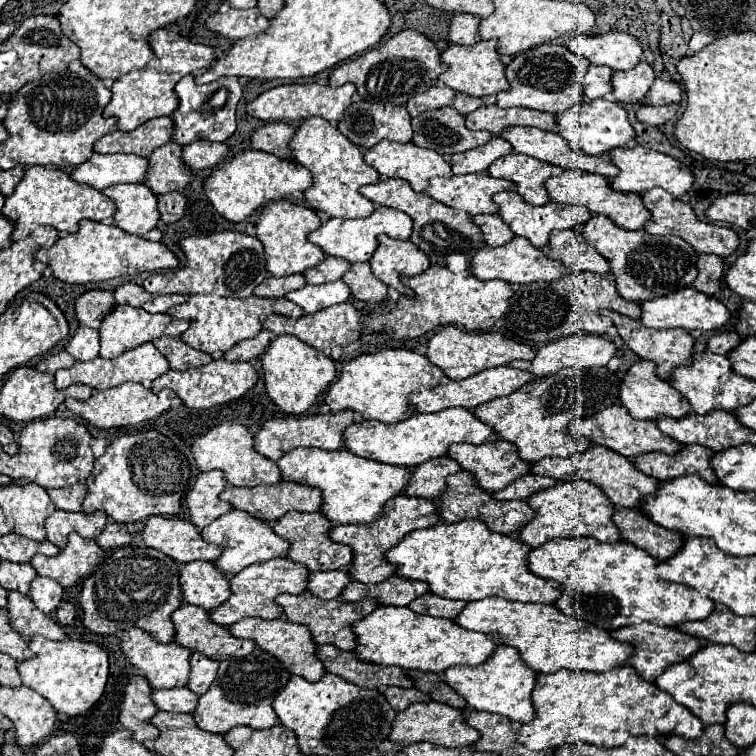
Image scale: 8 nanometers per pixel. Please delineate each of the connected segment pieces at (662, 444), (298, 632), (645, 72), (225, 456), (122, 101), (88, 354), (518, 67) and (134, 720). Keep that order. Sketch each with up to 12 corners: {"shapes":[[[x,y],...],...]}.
{"shapes":[[[623,405],[569,423],[585,437],[625,457],[677,453],[681,443],[655,421],[629,417]],[[247,617],[231,627],[307,681],[325,675],[303,625]],[[645,61],[635,69],[615,71],[613,99],[639,105],[655,73]],[[241,423],[215,425],[191,445],[201,471],[235,487],[275,485],[277,463]],[[169,29],[141,71],[119,77],[105,117],[121,131],[177,109],[177,81],[209,69],[215,47]],[[81,325],[65,351],[77,361],[99,357],[99,331]],[[545,43],[515,55],[497,105],[563,113],[589,61]],[[135,675],[125,685],[119,721],[133,739],[157,739],[159,711],[151,685]]]}

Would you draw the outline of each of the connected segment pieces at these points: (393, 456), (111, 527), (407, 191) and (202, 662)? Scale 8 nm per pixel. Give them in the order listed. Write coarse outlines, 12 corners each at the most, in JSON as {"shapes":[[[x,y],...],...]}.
{"shapes":[[[465,407],[357,421],[345,447],[417,467],[495,431]],[[111,521],[95,541],[103,549],[129,545],[127,525]],[[409,181],[361,187],[377,205],[413,219],[411,241],[427,255],[473,255],[485,245],[473,217]],[[191,655],[187,687],[203,695],[213,683],[219,661]]]}

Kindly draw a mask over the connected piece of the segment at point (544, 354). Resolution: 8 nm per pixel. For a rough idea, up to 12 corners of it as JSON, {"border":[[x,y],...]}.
{"border":[[575,333],[543,345],[527,371],[603,367],[617,347],[609,337]]}

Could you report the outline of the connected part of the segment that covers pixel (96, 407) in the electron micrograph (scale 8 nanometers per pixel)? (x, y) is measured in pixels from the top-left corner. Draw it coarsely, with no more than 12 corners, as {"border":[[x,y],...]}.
{"border":[[141,383],[65,399],[99,429],[129,427],[169,409],[175,393]]}

